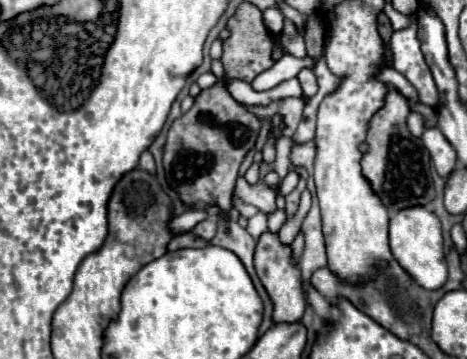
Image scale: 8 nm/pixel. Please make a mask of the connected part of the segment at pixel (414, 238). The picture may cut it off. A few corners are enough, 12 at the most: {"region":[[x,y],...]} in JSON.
{"region":[[426,206],[390,218],[398,264],[436,290],[446,282],[440,220]]}

